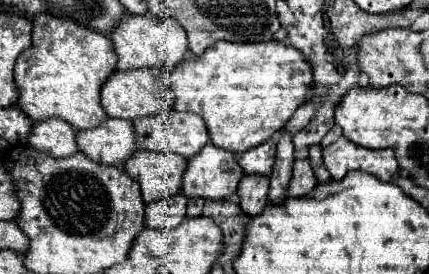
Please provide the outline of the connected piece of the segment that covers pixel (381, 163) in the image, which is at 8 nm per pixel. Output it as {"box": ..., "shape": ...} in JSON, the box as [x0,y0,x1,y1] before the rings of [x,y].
{"box":[324,137,398,181],"shape":[[[346,137],[336,139],[324,147],[324,165],[330,171],[332,179],[344,179],[348,171],[366,171],[376,175],[380,181],[392,181],[398,173],[398,163],[394,151],[366,149],[350,143]]]}

